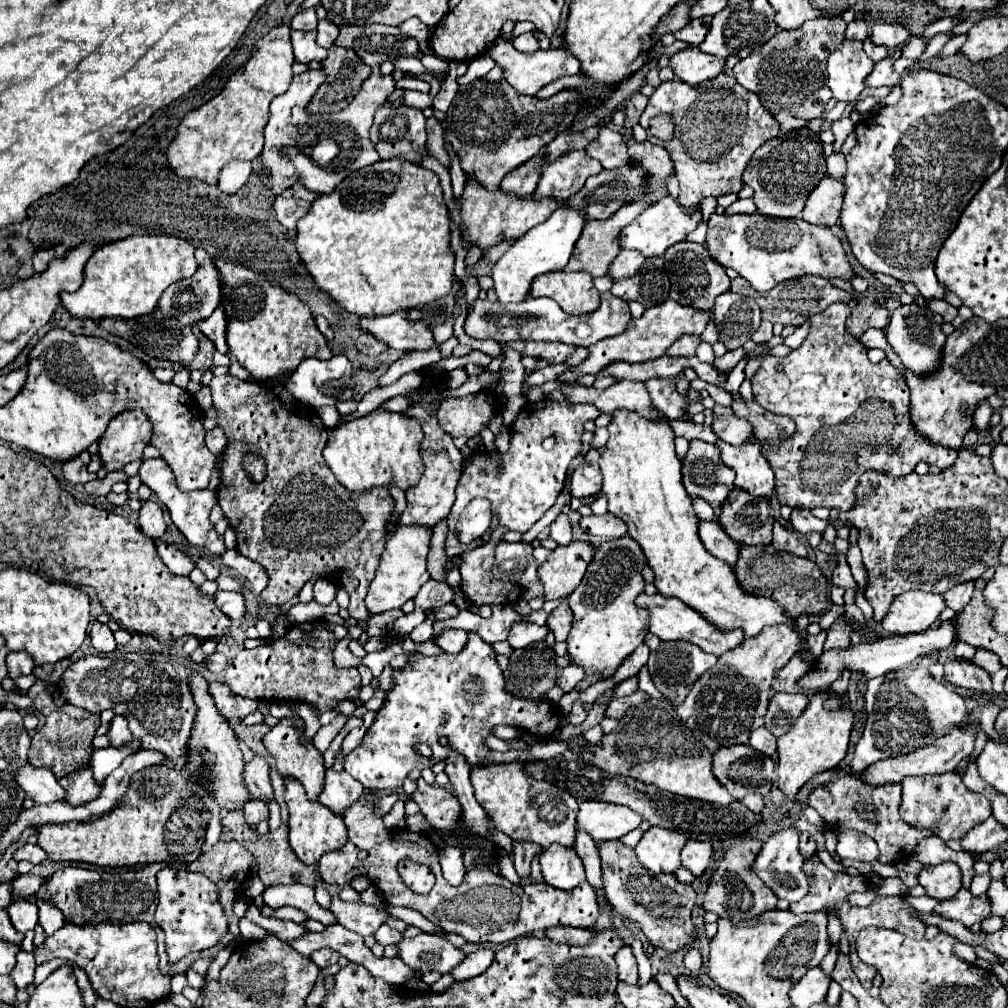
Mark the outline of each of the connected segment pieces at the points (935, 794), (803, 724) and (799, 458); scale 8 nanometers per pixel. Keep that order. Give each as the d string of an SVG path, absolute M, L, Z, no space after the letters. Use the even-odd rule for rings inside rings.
M957 772L935 774L931 778L903 778L903 800L899 814L907 824L917 828L933 828L939 838L959 840L963 838L975 824L987 820L991 816L991 804L981 794L967 790Z
M845 672L843 678L839 678L827 692L813 694L809 698L809 704L807 704L805 712L797 718L793 728L777 740L779 742L779 748L777 748L777 756L779 756L777 776L779 776L779 788L783 790L783 794L795 796L797 790L813 774L829 770L845 758L847 746L849 746L849 734L851 734L851 728L853 728L853 720L855 720L855 712L849 708L847 686L849 686L849 672ZM823 698L839 698L839 702L841 702L839 710L827 710L823 706Z
M831 304L827 310L815 314L805 342L783 358L765 356L751 380L756 402L775 415L789 416L797 426L795 434L785 444L763 450L763 456L771 462L775 472L775 496L781 504L791 508L813 510L825 506L829 510L847 512L855 500L855 482L865 470L881 470L897 478L913 472L921 460L937 464L939 468L947 468L957 460L955 450L931 446L923 434L915 434L909 412L909 386L887 358L873 364L867 358L867 348L845 332L845 318L849 312L851 308L847 304Z

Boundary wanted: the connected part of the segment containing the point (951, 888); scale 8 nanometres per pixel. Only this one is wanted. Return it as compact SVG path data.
M941 862L937 866L923 866L919 872L919 884L927 890L927 896L947 900L961 888L961 868L955 862Z

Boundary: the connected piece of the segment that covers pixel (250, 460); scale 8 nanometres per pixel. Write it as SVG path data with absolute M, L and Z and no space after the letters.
M247 454L243 460L243 468L247 470L247 474L251 476L253 482L261 482L265 476L265 464L261 458L255 458L253 454Z

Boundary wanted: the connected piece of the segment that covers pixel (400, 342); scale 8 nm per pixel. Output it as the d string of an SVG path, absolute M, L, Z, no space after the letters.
M399 310L399 314L389 314L387 318L363 318L359 322L359 328L401 352L431 350L435 346L441 346L425 322L407 322L405 314L407 312Z

